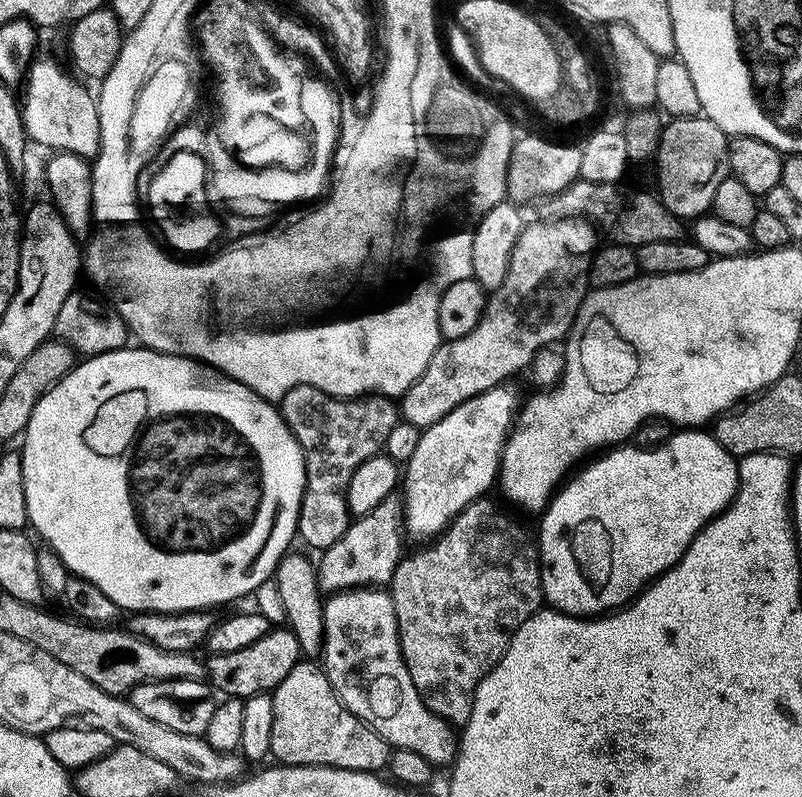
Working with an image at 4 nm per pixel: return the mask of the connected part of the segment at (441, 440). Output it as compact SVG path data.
M473 402L458 406L454 414L446 414L442 422L427 429L424 436L416 444L412 457L406 464L406 475L402 480L402 496L408 499L403 505L404 527L407 535L420 542L432 542L446 531L448 525L466 509L473 507L491 488L498 484L500 462L506 443L506 428L504 432L504 408L500 404L484 404L488 402Z

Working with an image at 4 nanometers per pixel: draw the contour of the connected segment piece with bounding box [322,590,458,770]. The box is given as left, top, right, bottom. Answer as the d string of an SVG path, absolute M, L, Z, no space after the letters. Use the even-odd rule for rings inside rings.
M353 590L333 595L324 606L324 650L322 667L328 675L330 686L340 701L358 717L370 725L393 750L414 750L414 754L426 758L433 769L451 769L458 755L458 732L422 702L418 686L410 678L410 670L404 661L398 630L398 614L394 610L391 595L384 590Z

